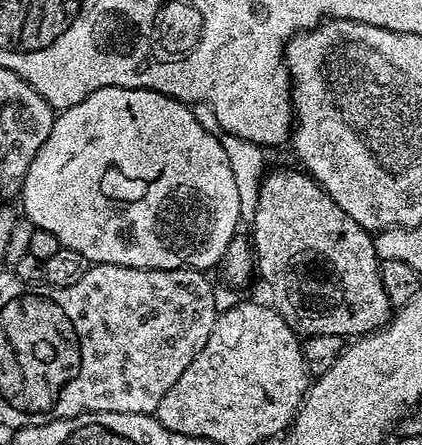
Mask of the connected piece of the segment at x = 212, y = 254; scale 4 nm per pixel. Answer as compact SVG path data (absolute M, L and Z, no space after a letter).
M99 88L90 93L82 102L63 109L53 119L50 134L34 154L30 168L26 170L24 185L18 197L24 203L23 215L33 228L50 230L58 238L60 247L78 250L82 258L92 264L117 264L131 268L194 268L197 270L215 269L224 256L232 239L237 237L236 227L240 224L242 205L238 198L238 186L234 183L234 174L230 171L230 162L226 150L222 150L220 136L210 130L202 130L198 118L194 118L191 107L183 100L175 100L145 88Z

